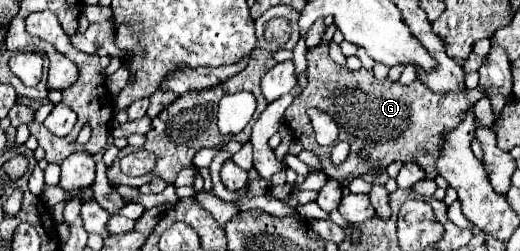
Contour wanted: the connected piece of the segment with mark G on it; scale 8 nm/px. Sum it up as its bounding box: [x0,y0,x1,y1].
[286,46,484,180]

